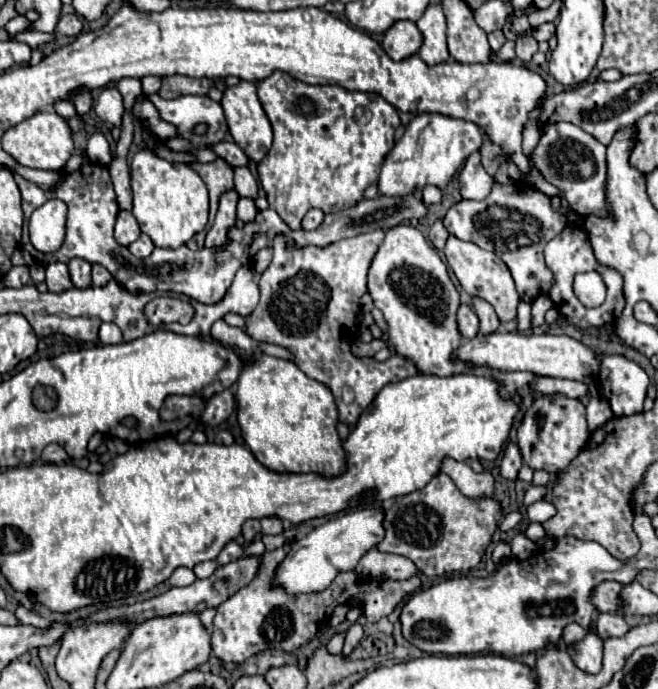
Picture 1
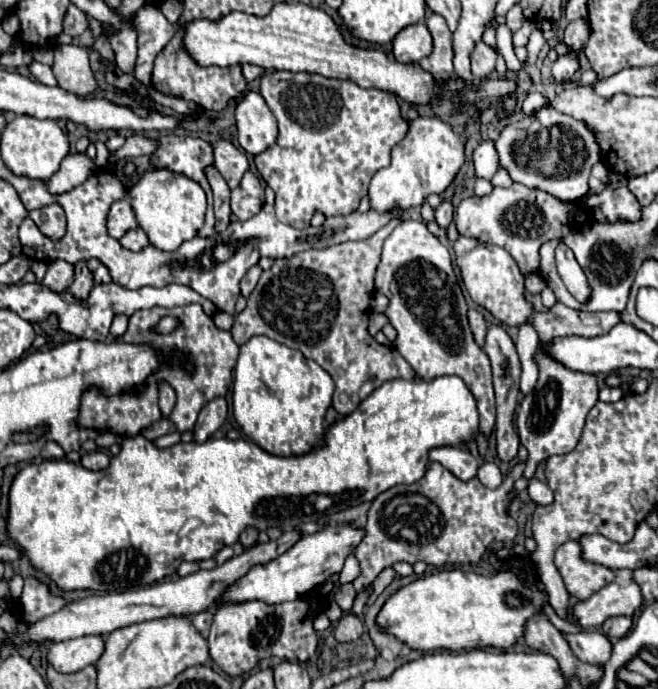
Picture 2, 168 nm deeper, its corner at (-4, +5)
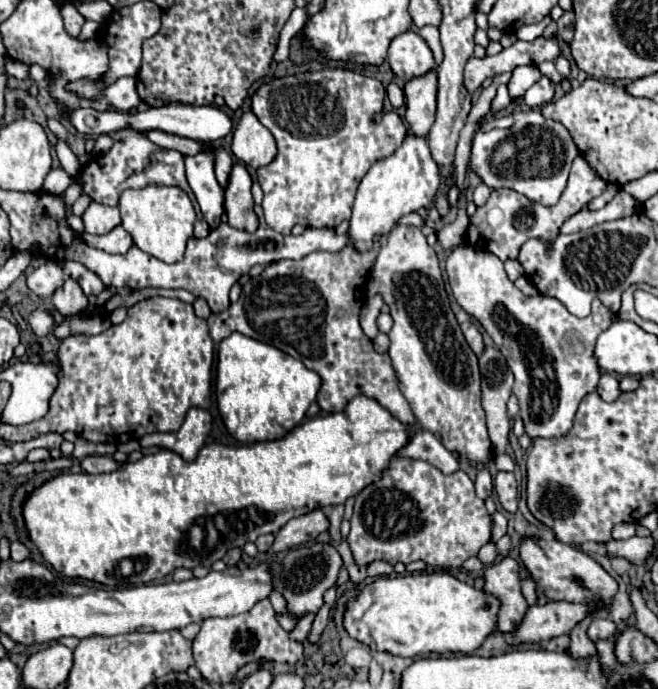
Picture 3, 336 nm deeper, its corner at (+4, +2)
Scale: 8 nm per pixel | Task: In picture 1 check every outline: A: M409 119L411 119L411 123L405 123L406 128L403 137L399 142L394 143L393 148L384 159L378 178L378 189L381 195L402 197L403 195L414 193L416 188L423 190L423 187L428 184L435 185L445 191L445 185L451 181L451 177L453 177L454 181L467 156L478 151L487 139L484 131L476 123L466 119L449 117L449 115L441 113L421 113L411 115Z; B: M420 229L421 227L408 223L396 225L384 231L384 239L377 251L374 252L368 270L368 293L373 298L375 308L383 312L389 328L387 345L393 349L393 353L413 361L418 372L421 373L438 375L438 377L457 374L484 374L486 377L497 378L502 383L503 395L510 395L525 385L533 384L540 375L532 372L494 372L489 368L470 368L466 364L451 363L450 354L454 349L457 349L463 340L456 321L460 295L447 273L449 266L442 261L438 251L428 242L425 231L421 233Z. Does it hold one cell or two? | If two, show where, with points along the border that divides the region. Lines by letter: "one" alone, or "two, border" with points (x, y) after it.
A: one
B: one

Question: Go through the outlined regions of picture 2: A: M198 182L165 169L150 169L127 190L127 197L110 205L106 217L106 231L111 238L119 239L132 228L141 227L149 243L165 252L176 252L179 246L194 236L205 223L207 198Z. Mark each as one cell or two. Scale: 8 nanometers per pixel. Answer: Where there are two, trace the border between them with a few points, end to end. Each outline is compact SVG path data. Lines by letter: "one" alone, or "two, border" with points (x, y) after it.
A: two, border (128, 197), (133, 212), (138, 226)

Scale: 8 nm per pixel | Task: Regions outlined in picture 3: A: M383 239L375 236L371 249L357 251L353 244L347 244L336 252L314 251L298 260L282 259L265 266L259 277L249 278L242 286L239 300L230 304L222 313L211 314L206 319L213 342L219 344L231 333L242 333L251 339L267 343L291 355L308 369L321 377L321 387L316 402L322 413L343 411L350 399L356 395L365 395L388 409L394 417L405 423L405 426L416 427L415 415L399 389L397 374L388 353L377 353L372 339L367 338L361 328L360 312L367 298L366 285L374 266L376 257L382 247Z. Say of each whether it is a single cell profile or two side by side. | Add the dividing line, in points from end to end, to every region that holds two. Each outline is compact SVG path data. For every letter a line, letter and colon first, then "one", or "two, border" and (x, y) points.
A: one

